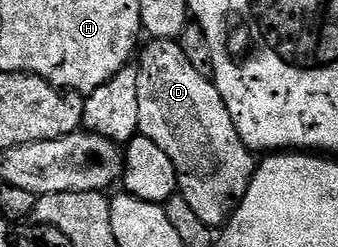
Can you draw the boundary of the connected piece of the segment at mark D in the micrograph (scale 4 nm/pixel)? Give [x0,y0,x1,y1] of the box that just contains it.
[138,40,254,230]

